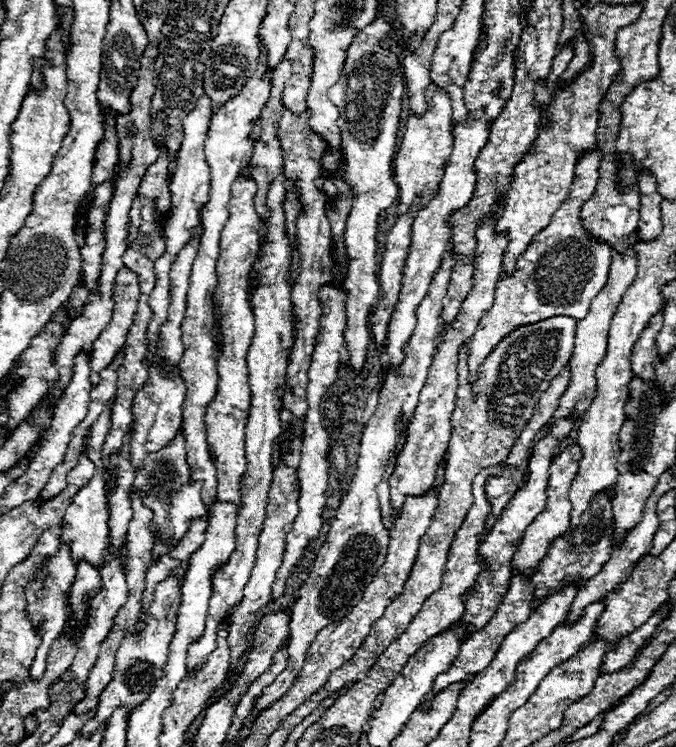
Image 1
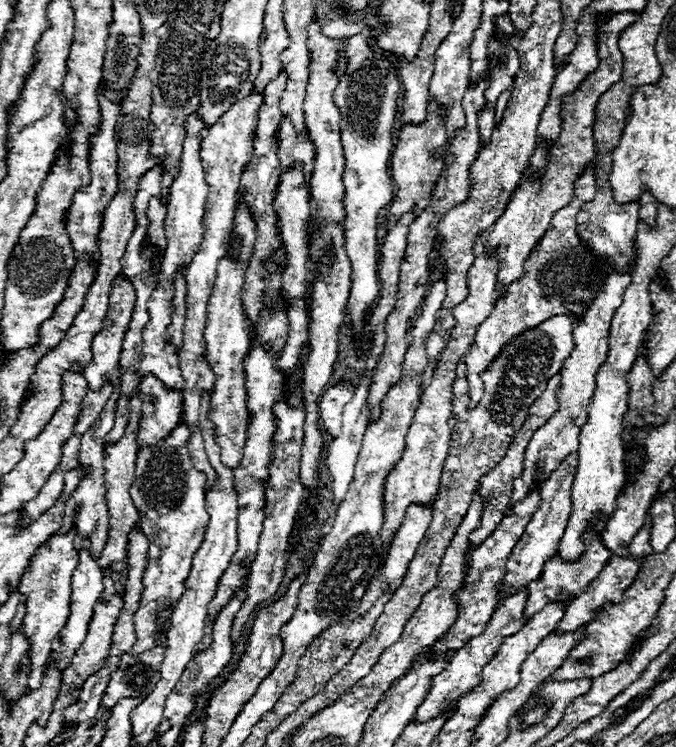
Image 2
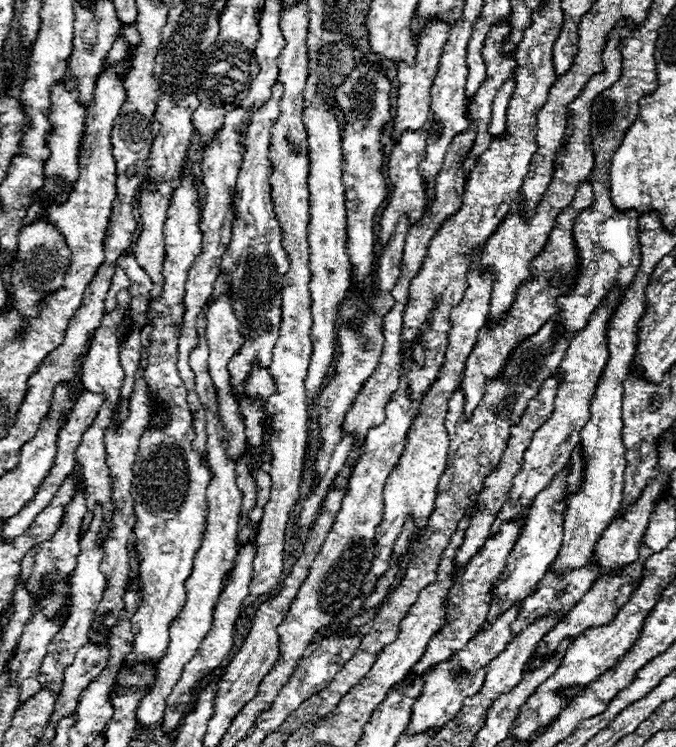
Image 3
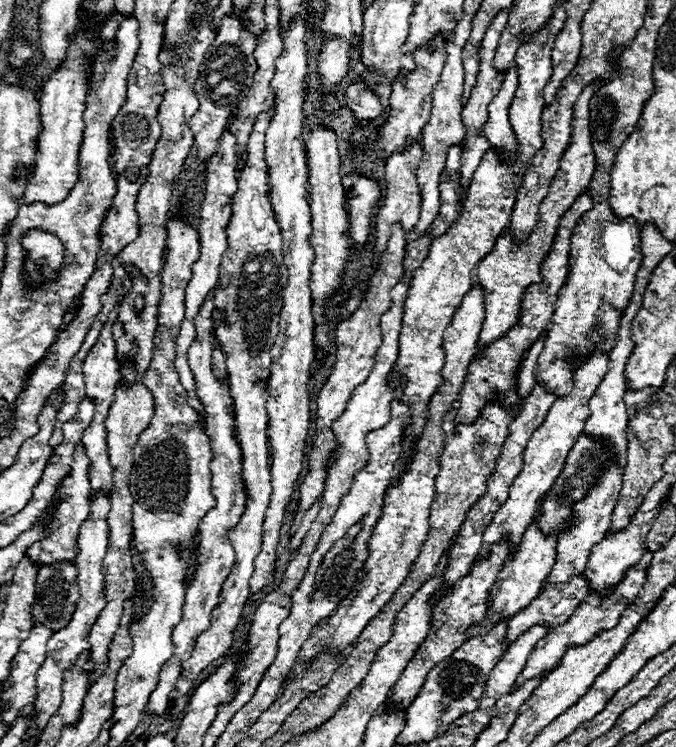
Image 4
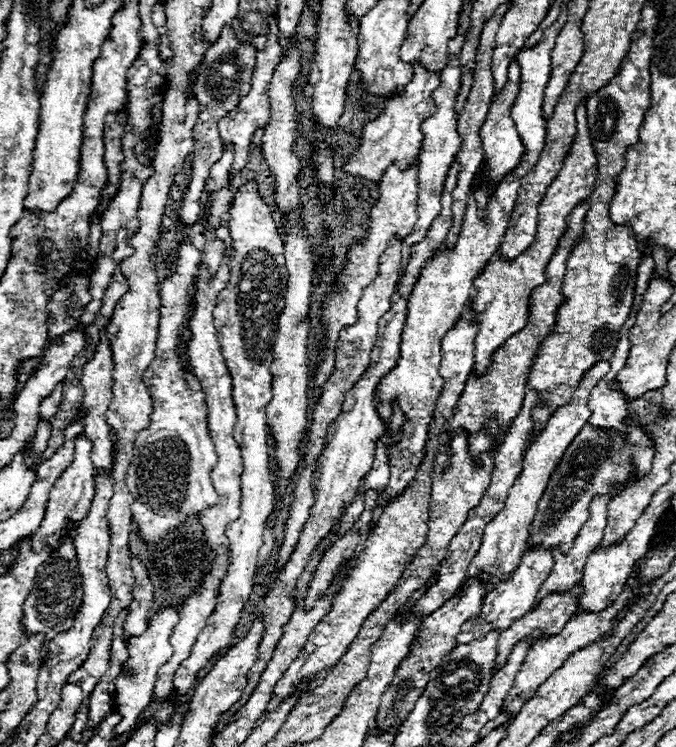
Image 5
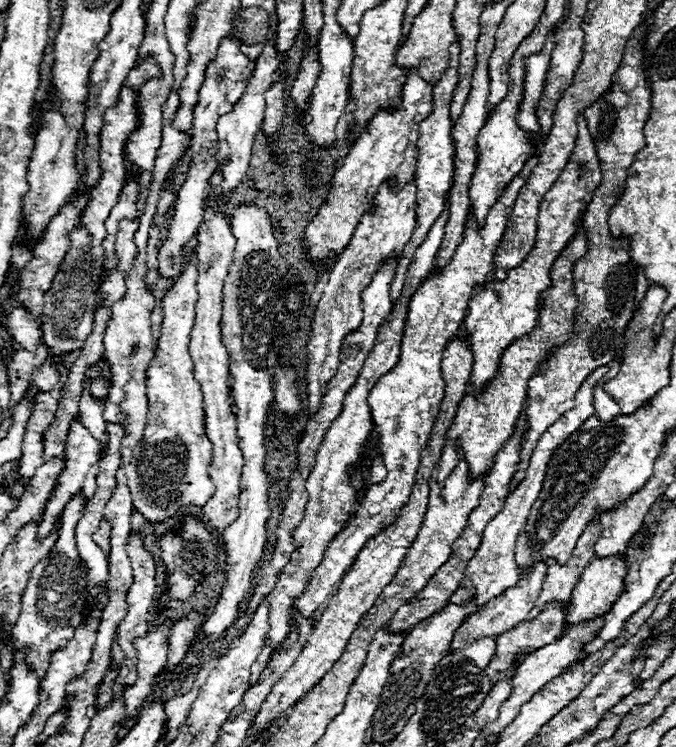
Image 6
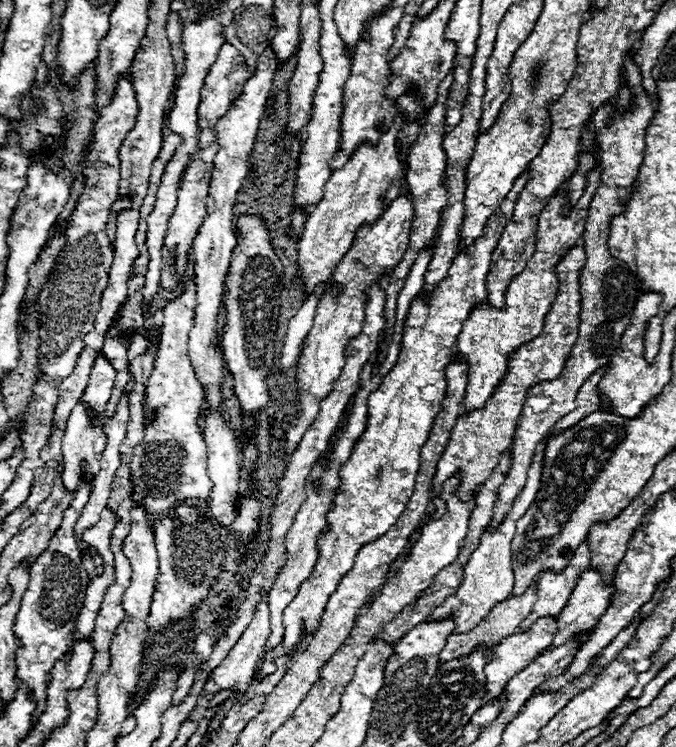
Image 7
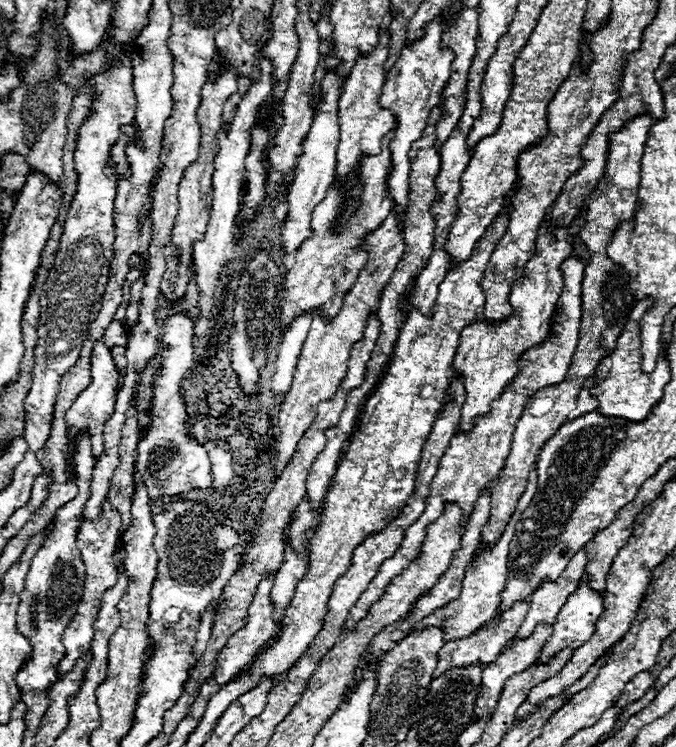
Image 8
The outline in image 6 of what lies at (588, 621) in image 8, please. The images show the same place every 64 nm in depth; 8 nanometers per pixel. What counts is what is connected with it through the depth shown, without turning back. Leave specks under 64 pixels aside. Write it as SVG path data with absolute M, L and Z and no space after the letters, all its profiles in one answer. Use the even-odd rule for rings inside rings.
M622 554L622 556L608 556L608 558L594 556L590 560L588 568L582 572L580 584L576 584L576 588L572 592L566 626L576 624L578 620L592 620L592 616L602 616L608 612L608 608L612 608L612 604L618 600L618 596L624 590L624 576L628 574L624 558L626 556Z

